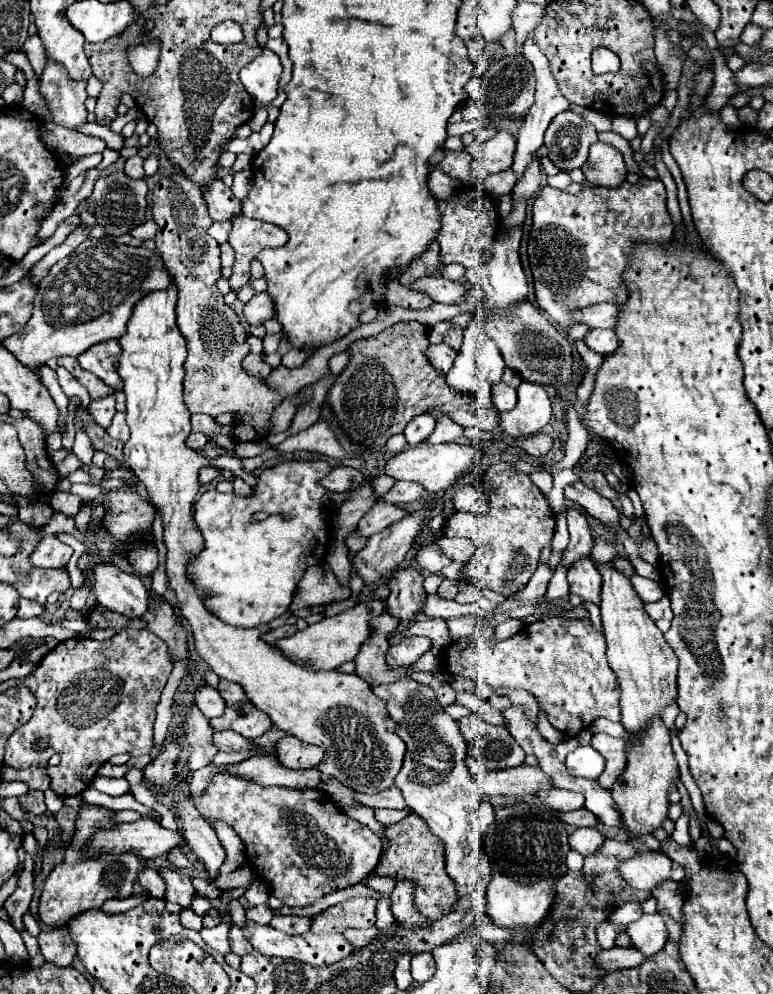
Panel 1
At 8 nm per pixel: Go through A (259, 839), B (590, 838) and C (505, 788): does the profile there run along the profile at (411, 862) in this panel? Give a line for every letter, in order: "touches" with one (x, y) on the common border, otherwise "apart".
A: touches (378, 861)
B: apart
C: apart

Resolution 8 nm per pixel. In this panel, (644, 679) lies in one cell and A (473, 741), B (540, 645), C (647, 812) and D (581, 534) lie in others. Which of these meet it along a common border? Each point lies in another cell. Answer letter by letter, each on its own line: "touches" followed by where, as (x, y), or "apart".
A: apart
B: touches (614, 674)
C: touches (648, 723)
D: touches (591, 549)

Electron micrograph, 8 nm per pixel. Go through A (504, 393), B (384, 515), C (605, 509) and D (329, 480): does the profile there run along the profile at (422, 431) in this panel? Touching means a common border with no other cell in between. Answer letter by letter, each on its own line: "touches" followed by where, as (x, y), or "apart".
A: apart
B: apart
C: apart
D: apart

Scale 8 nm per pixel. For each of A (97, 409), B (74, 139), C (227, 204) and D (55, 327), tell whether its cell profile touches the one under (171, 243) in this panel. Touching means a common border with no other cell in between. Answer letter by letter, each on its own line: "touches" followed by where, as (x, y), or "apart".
A: apart
B: apart
C: touches (206, 206)
D: touches (162, 261)

